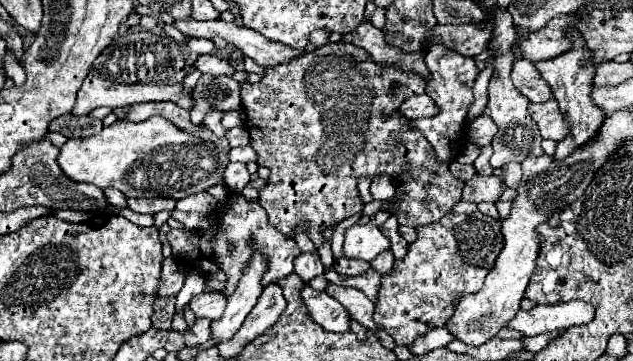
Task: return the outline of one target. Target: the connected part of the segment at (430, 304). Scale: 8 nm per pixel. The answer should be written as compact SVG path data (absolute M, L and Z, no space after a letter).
M480 211L472 215L444 215L438 223L418 227L418 239L408 245L402 261L394 263L394 271L382 277L374 321L382 325L396 345L410 345L416 337L434 327L446 325L458 301L482 289L484 277L504 245L500 221Z

